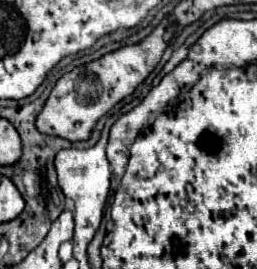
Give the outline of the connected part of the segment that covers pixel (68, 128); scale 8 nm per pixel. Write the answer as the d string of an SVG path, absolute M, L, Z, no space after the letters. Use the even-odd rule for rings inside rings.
M167 18L161 20L161 24L139 44L123 46L115 52L109 52L101 56L99 60L73 68L69 74L57 80L53 86L41 114L37 116L37 130L51 136L61 136L71 142L75 140L87 140L91 136L93 126L97 120L107 114L117 102L121 102L125 96L133 94L135 88L153 72L157 62L161 60L167 44L163 40L163 34L167 30L169 22Z

